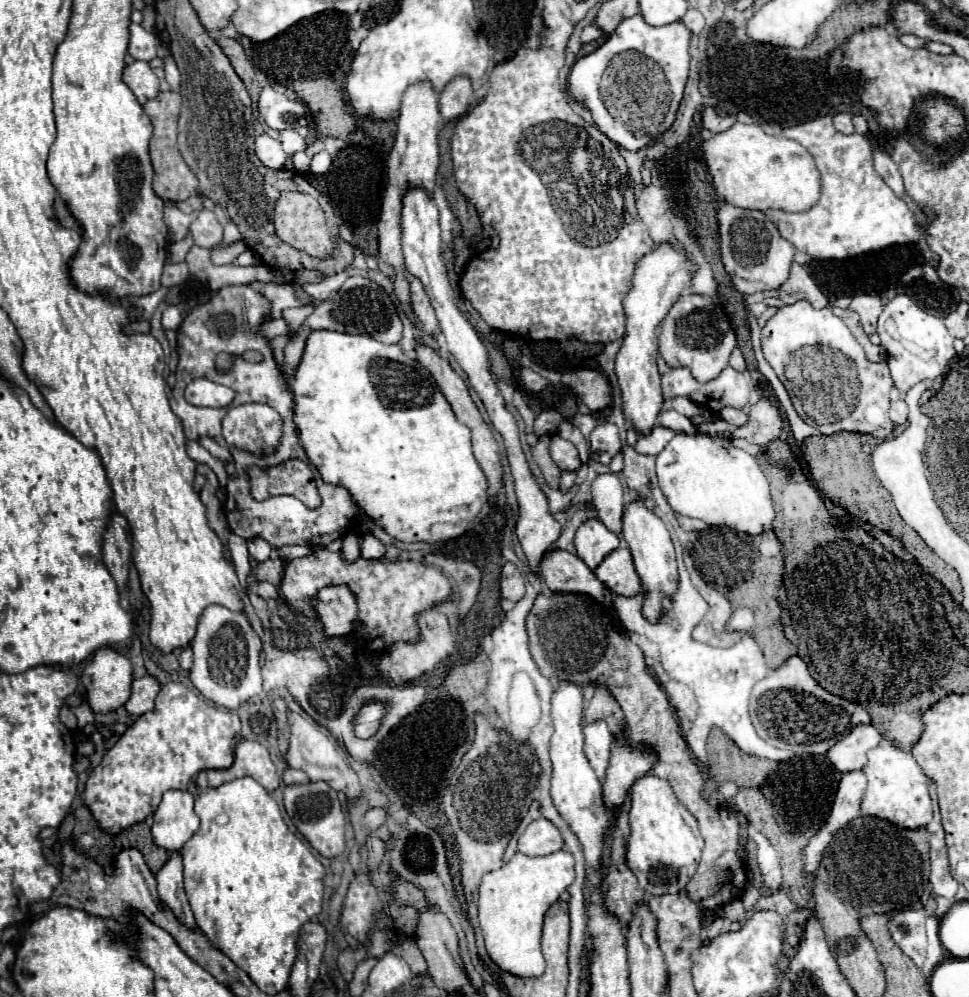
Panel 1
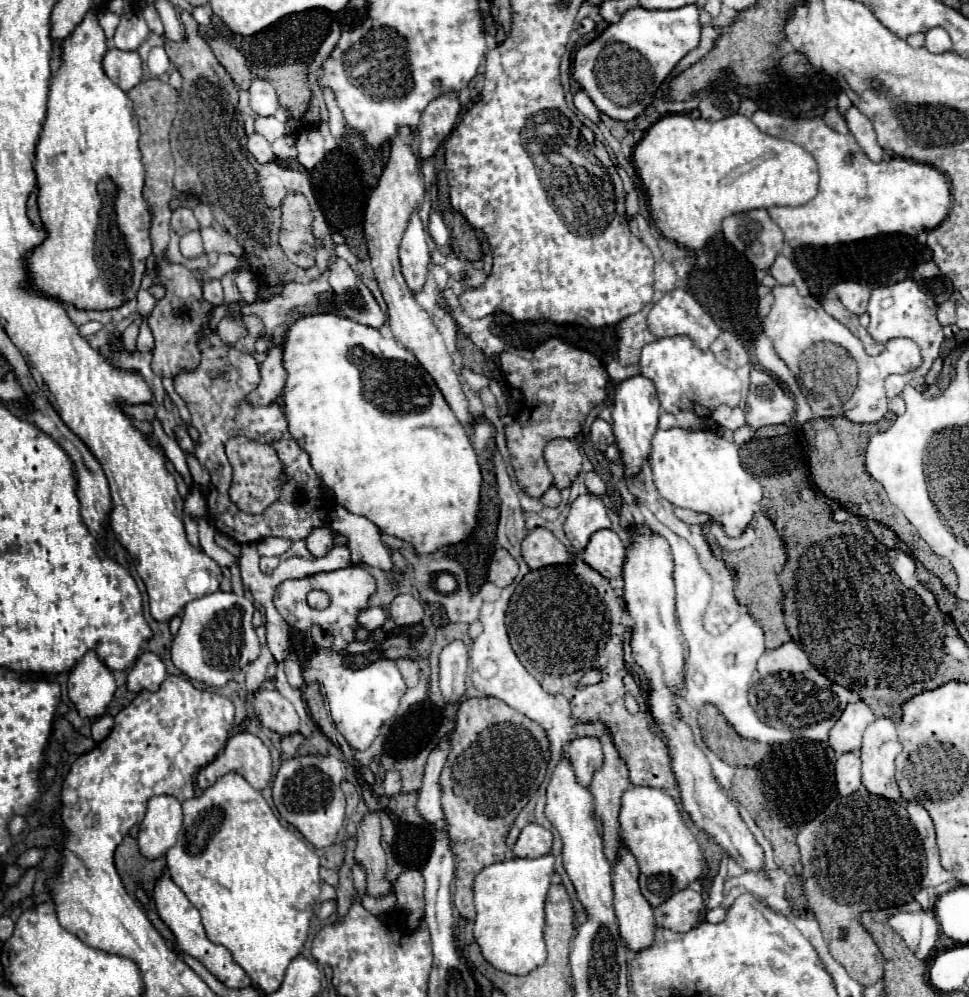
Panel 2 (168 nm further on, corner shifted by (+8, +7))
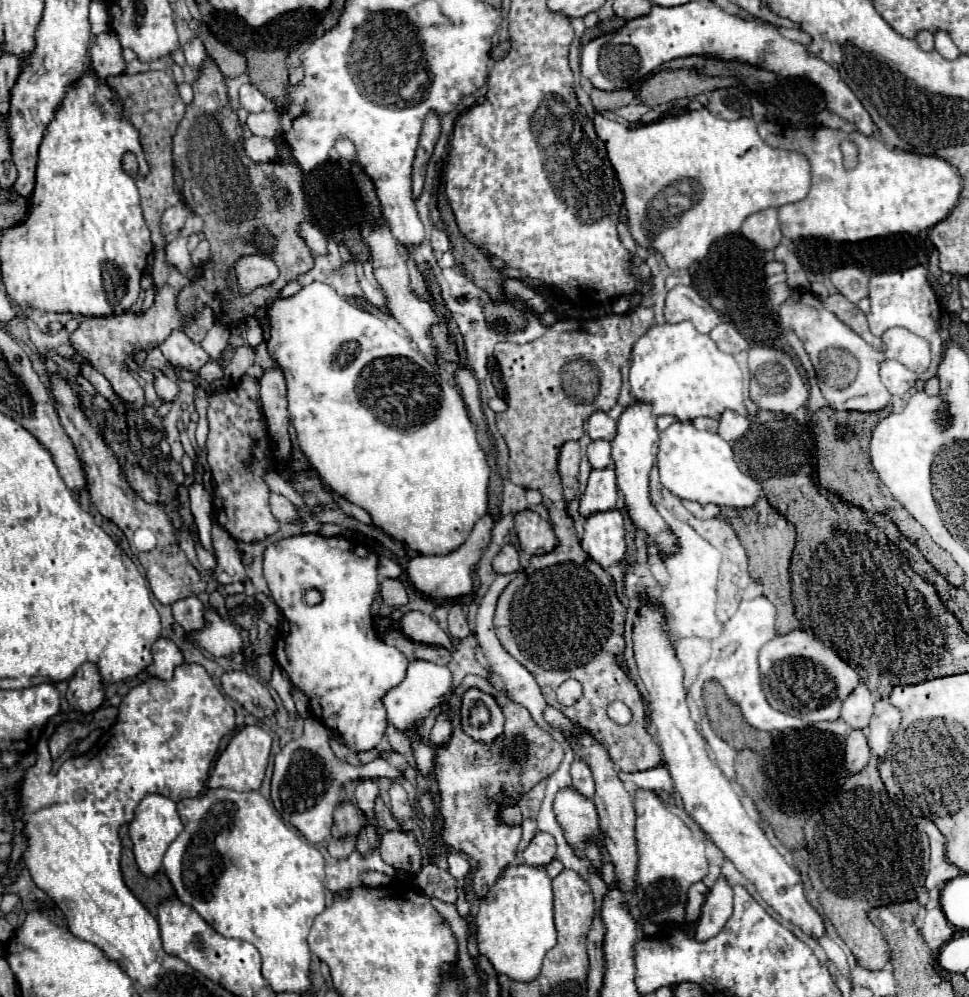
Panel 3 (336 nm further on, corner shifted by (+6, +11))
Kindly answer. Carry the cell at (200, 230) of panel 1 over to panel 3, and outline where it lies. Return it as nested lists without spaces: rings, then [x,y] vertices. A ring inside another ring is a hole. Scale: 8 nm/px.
[[[180,201],[178,205],[170,207],[164,211],[162,219],[160,219],[160,227],[162,227],[162,233],[168,235],[168,233],[178,233],[182,227],[184,227],[184,221],[186,217],[190,215],[190,209]]]

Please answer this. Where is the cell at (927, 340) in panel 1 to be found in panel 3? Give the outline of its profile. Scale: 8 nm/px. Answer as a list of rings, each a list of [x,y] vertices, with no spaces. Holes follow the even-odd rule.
[[[916,265],[916,267],[910,267],[910,269],[904,269],[904,271],[896,271],[896,273],[882,273],[882,275],[872,275],[870,277],[870,313],[868,313],[868,323],[870,323],[870,331],[874,335],[882,335],[884,331],[892,329],[894,325],[898,327],[904,327],[920,337],[924,337],[928,343],[930,343],[930,349],[932,349],[932,365],[926,373],[918,375],[918,373],[910,373],[910,375],[884,375],[880,371],[880,377],[882,377],[882,383],[888,387],[888,391],[892,395],[904,395],[918,379],[930,379],[936,375],[936,367],[938,367],[938,355],[942,351],[942,339],[940,339],[940,333],[938,333],[938,319],[940,319],[940,305],[938,305],[938,299],[936,299],[936,293],[934,289],[930,287],[928,283],[928,277],[926,277],[926,269],[922,265]]]

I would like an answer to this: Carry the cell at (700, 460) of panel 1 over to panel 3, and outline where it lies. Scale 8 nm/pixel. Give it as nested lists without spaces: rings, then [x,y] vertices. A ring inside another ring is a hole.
[[[674,421],[666,431],[660,433],[660,481],[680,499],[698,501],[702,505],[714,503],[720,507],[752,507],[758,501],[762,487],[754,475],[750,477],[742,473],[748,473],[748,468],[740,468],[744,466],[739,465],[742,463],[735,461],[732,447],[718,433],[700,431],[692,423],[680,421]]]

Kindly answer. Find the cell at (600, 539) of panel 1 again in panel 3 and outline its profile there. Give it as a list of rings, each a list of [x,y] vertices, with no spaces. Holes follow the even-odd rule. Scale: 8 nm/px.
[[[612,467],[592,469],[586,491],[580,499],[580,513],[588,517],[598,511],[610,511],[616,507],[616,501],[618,501],[618,489],[614,469]]]

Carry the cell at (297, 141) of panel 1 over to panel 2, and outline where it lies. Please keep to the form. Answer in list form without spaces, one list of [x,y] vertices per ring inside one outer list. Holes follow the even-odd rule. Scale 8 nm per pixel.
[[[256,117],[254,129],[256,129],[256,133],[260,133],[262,137],[266,137],[270,143],[286,135],[284,123],[280,123],[276,117]]]

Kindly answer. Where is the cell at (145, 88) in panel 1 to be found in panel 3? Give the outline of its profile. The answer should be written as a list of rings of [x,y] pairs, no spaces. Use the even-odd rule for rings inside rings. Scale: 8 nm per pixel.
[[[106,31],[96,37],[96,43],[90,47],[90,69],[100,77],[106,79],[110,75],[124,73],[124,59],[122,47],[112,31]]]

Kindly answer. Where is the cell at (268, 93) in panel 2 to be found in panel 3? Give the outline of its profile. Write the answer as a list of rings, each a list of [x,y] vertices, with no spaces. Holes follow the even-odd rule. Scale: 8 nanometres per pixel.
[[[246,83],[240,87],[240,105],[250,113],[252,111],[264,111],[266,97],[252,83]]]

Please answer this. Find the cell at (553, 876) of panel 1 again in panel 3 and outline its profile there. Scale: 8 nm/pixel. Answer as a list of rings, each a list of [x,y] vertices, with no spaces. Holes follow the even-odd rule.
[[[518,865],[502,871],[494,887],[486,893],[476,915],[478,921],[478,949],[490,961],[496,975],[506,975],[514,981],[534,981],[540,973],[544,955],[556,945],[556,927],[552,913],[552,885],[546,867]]]

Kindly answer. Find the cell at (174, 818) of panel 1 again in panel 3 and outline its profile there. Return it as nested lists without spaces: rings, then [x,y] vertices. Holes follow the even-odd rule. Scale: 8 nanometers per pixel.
[[[146,795],[140,805],[134,811],[134,819],[128,825],[128,833],[132,839],[132,851],[136,857],[136,865],[142,871],[142,875],[150,877],[156,875],[162,867],[162,857],[168,849],[168,845],[180,835],[182,821],[176,811],[176,803],[164,795]]]

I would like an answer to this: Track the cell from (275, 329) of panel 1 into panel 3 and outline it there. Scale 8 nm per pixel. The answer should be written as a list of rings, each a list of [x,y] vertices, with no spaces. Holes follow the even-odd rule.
[[[216,323],[216,325],[206,333],[206,337],[202,339],[200,347],[210,355],[212,361],[218,361],[218,359],[222,357],[224,349],[226,349],[226,345],[228,345],[228,337],[230,337],[228,327]]]

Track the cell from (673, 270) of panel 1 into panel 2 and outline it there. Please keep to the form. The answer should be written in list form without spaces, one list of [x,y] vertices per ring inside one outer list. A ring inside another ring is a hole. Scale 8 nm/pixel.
[[[632,375],[626,381],[620,381],[616,387],[614,395],[614,409],[612,409],[612,419],[614,419],[614,435],[616,443],[622,451],[622,461],[624,461],[624,471],[628,475],[634,475],[640,471],[640,467],[646,463],[648,453],[652,449],[650,441],[658,425],[658,415],[660,415],[660,403],[656,399],[656,387],[650,379],[644,375]]]

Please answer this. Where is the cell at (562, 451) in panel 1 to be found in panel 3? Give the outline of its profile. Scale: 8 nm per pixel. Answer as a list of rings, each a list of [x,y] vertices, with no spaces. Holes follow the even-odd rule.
[[[568,441],[560,449],[558,471],[564,485],[566,501],[572,501],[578,493],[578,463],[580,463],[580,445],[578,441]]]

